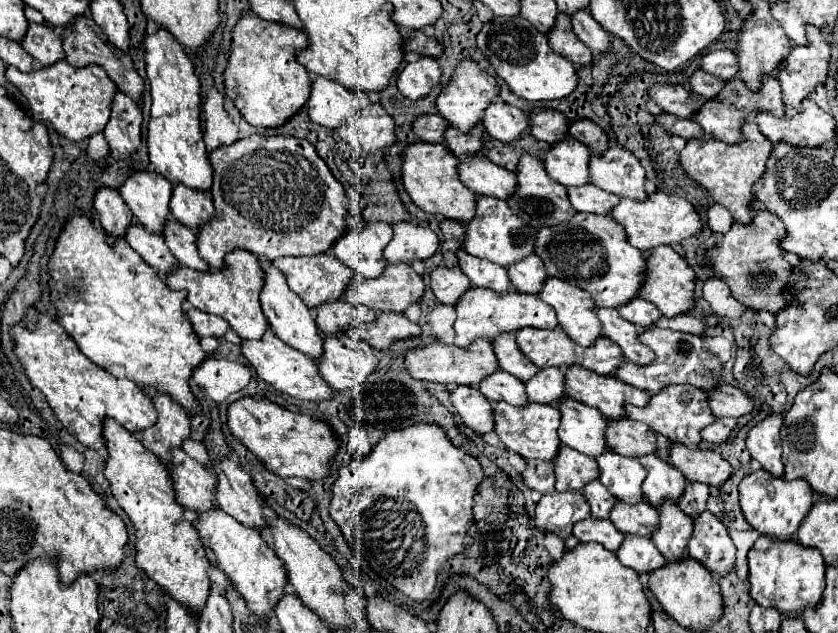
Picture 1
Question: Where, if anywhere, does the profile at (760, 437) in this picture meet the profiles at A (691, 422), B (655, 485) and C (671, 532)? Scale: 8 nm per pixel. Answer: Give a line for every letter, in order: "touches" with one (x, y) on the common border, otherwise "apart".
A: apart
B: apart
C: apart

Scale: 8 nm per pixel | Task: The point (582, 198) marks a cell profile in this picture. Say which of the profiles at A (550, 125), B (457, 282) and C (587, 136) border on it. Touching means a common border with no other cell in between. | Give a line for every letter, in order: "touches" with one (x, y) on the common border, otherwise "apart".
A: apart
B: apart
C: apart

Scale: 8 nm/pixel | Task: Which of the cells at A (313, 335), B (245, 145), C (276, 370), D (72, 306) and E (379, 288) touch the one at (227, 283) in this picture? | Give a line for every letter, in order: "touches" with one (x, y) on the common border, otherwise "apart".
A: touches (260, 294)
B: touches (235, 249)
C: touches (255, 339)
D: touches (175, 290)
E: apart

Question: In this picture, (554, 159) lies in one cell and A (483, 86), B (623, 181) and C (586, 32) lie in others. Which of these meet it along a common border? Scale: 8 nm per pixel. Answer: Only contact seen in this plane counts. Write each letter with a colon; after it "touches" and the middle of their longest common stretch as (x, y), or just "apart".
A: apart
B: touches (588, 168)
C: apart

